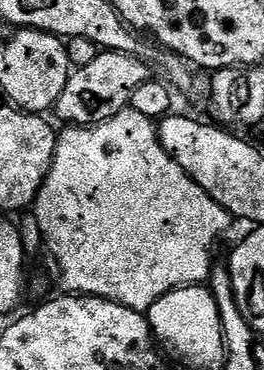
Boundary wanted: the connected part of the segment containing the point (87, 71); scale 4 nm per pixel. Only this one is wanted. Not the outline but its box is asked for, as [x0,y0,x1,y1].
[55,51,151,127]

